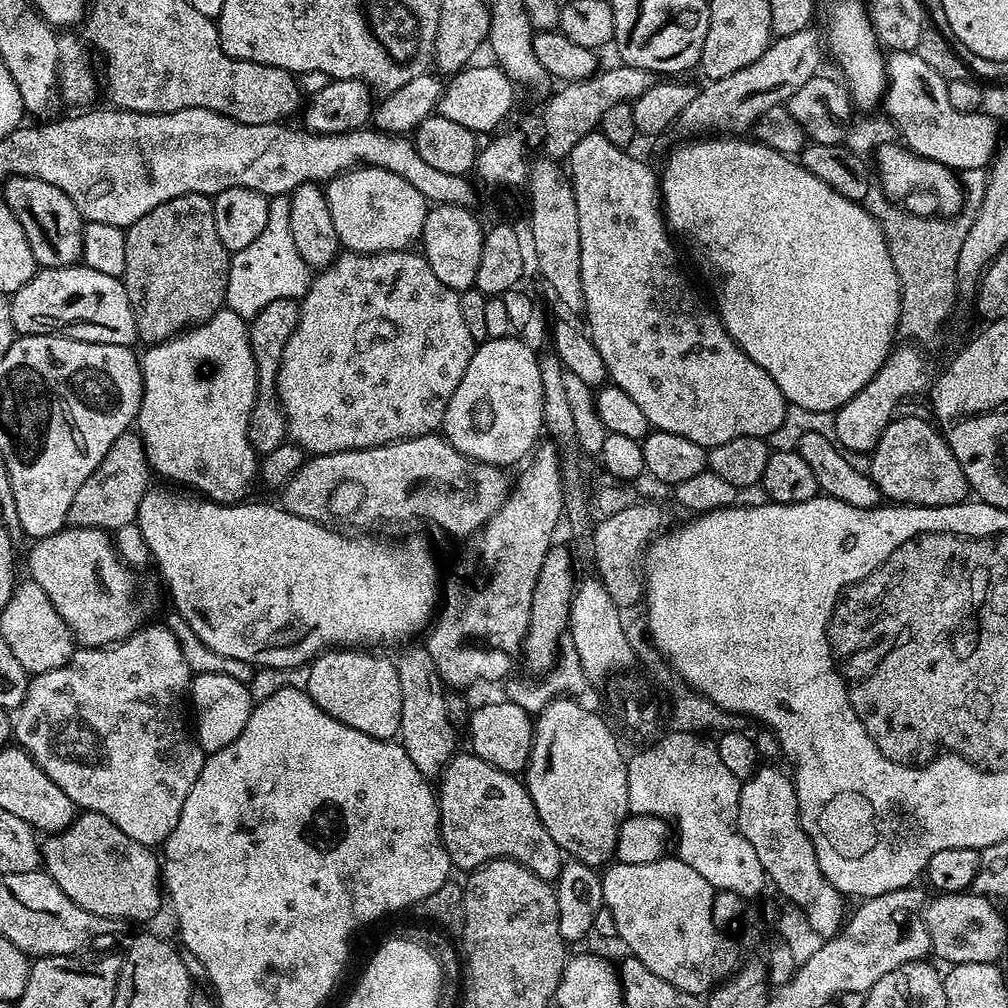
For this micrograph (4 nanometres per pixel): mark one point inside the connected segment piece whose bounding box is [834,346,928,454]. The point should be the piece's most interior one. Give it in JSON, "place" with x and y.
{"place":[859,423]}

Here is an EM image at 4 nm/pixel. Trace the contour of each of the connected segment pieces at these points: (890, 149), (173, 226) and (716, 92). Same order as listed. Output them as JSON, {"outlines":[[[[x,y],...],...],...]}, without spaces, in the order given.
{"outlines":[[[[900,142],[884,144],[876,149],[874,159],[876,159],[874,172],[878,177],[878,187],[893,202],[902,202],[903,208],[912,215],[952,218],[960,207],[965,207],[966,197],[962,180],[953,169],[933,160],[927,160]]],[[[202,194],[170,198],[170,202],[162,202],[162,206],[154,206],[154,210],[142,214],[124,233],[126,270],[122,279],[136,315],[136,331],[145,345],[160,344],[197,324],[205,324],[225,307],[230,253],[218,238],[212,201],[213,197]]],[[[806,27],[798,30],[798,34],[775,37],[762,54],[762,58],[758,58],[758,62],[752,62],[750,66],[746,66],[742,70],[736,70],[734,74],[726,74],[726,78],[708,80],[705,83],[705,88],[701,87],[697,91],[694,102],[690,102],[690,106],[686,106],[686,110],[682,110],[678,128],[681,128],[684,132],[692,132],[688,134],[739,137],[741,134],[747,133],[744,131],[747,128],[749,131],[755,125],[757,118],[766,114],[766,110],[770,110],[770,106],[787,105],[789,98],[794,94],[794,90],[798,90],[798,86],[803,86],[806,82],[810,82],[810,78],[821,71],[820,48],[822,52],[822,36],[821,33],[819,36],[818,33],[812,31],[811,27]]]]}

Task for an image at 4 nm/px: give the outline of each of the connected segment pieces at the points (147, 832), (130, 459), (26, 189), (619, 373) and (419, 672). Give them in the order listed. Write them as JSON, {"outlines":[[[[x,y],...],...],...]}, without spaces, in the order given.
{"outlines":[[[[163,623],[141,626],[136,629],[132,635],[126,637],[124,640],[119,640],[117,644],[107,644],[105,648],[86,648],[81,647],[79,650],[73,651],[72,659],[66,662],[66,666],[55,668],[49,672],[35,673],[29,679],[28,689],[26,690],[26,698],[22,698],[20,705],[15,708],[12,716],[12,734],[15,743],[23,748],[25,752],[30,754],[30,758],[36,763],[45,774],[54,782],[54,786],[58,786],[62,790],[62,794],[66,794],[66,798],[70,798],[76,804],[77,809],[86,812],[97,812],[106,818],[110,818],[110,822],[114,822],[114,826],[118,826],[118,830],[122,830],[122,834],[130,834],[130,838],[134,838],[134,842],[142,842],[145,846],[155,849],[157,846],[163,845],[166,838],[170,838],[170,830],[174,830],[174,826],[178,826],[178,814],[182,814],[182,806],[186,802],[186,794],[190,794],[190,786],[194,786],[194,778],[198,778],[198,774],[202,774],[202,766],[206,759],[206,753],[200,749],[199,744],[196,743],[193,733],[184,725],[184,716],[186,720],[186,697],[188,695],[188,685],[191,684],[193,678],[193,670],[186,662],[186,654],[182,654],[182,646],[178,646],[178,638],[174,638],[174,634]]],[[[135,431],[124,432],[114,438],[114,446],[106,450],[106,458],[98,462],[94,474],[82,482],[78,494],[74,494],[74,502],[70,502],[68,524],[77,528],[124,528],[135,525],[138,506],[147,494],[150,481],[148,459],[144,453],[144,444]]],[[[11,176],[8,180],[3,181],[2,188],[4,188],[2,198],[10,206],[14,218],[18,218],[18,222],[26,234],[26,242],[30,242],[30,250],[40,268],[61,268],[80,260],[82,230],[86,221],[74,206],[74,202],[70,202],[70,198],[66,198],[66,194],[62,194],[62,190],[58,190],[58,186],[50,186],[50,182],[42,182],[33,176]]],[[[599,130],[586,134],[574,146],[570,157],[570,179],[574,198],[578,206],[578,234],[580,235],[580,265],[582,266],[582,294],[584,295],[583,315],[588,316],[587,335],[592,337],[598,354],[602,354],[602,362],[608,367],[608,380],[616,384],[642,409],[646,414],[649,425],[655,431],[669,432],[670,434],[682,434],[682,438],[690,438],[690,442],[698,442],[703,448],[722,446],[722,442],[730,442],[730,438],[742,438],[743,436],[759,436],[768,438],[783,424],[786,418],[789,403],[784,399],[782,390],[778,390],[778,382],[758,366],[745,352],[730,338],[730,334],[724,328],[719,315],[711,307],[708,308],[692,293],[686,277],[680,273],[676,265],[676,248],[672,245],[673,237],[665,221],[662,211],[662,197],[658,183],[657,173],[651,172],[636,156],[631,156],[631,151],[614,146],[610,138],[606,138]]],[[[409,643],[399,658],[395,659],[398,670],[399,685],[402,691],[402,720],[399,722],[400,735],[398,742],[410,756],[410,762],[422,770],[422,774],[429,778],[436,778],[443,773],[453,756],[457,755],[456,728],[452,725],[452,716],[446,685],[440,679],[438,670],[434,666],[434,658],[430,658],[427,647]]]]}

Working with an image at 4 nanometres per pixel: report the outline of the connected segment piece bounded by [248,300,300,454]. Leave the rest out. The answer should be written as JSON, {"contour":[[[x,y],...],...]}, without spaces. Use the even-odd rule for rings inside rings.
{"contour":[[[279,300],[270,302],[261,312],[250,321],[248,337],[252,352],[256,355],[256,373],[258,374],[258,390],[256,391],[256,405],[252,411],[252,424],[248,427],[248,437],[257,454],[270,450],[278,450],[289,439],[288,423],[276,393],[276,375],[282,362],[282,354],[286,350],[286,342],[290,334],[298,326],[300,305],[295,300]]]}

